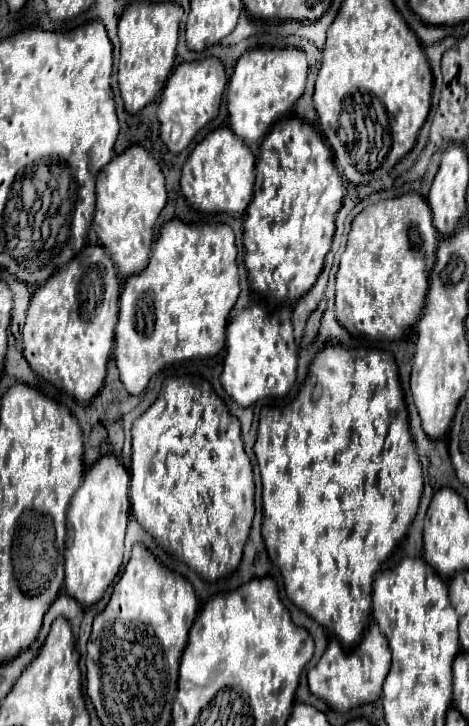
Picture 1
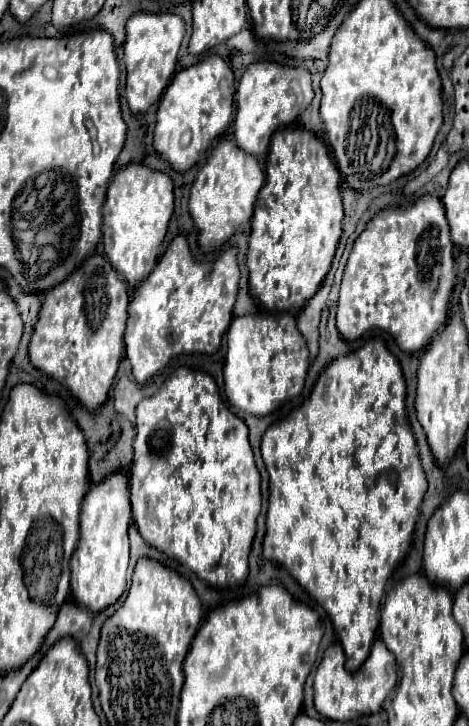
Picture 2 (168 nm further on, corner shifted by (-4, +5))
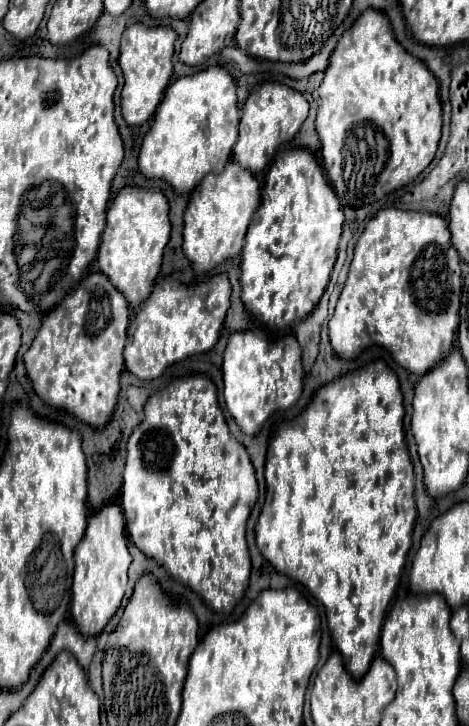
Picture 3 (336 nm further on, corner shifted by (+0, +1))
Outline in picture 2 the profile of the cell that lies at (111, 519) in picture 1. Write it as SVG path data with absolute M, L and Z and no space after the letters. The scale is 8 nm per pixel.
M117 472L117 476L109 476L101 484L89 488L81 510L81 538L71 556L71 594L81 608L93 614L115 604L125 592L129 566L129 522L129 480L123 472Z

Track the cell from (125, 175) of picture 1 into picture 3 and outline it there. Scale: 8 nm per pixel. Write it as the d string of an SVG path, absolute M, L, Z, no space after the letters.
M125 186L109 202L107 226L101 236L97 262L101 272L129 300L131 306L139 306L149 296L161 270L163 248L169 242L169 232L169 204L161 190Z

